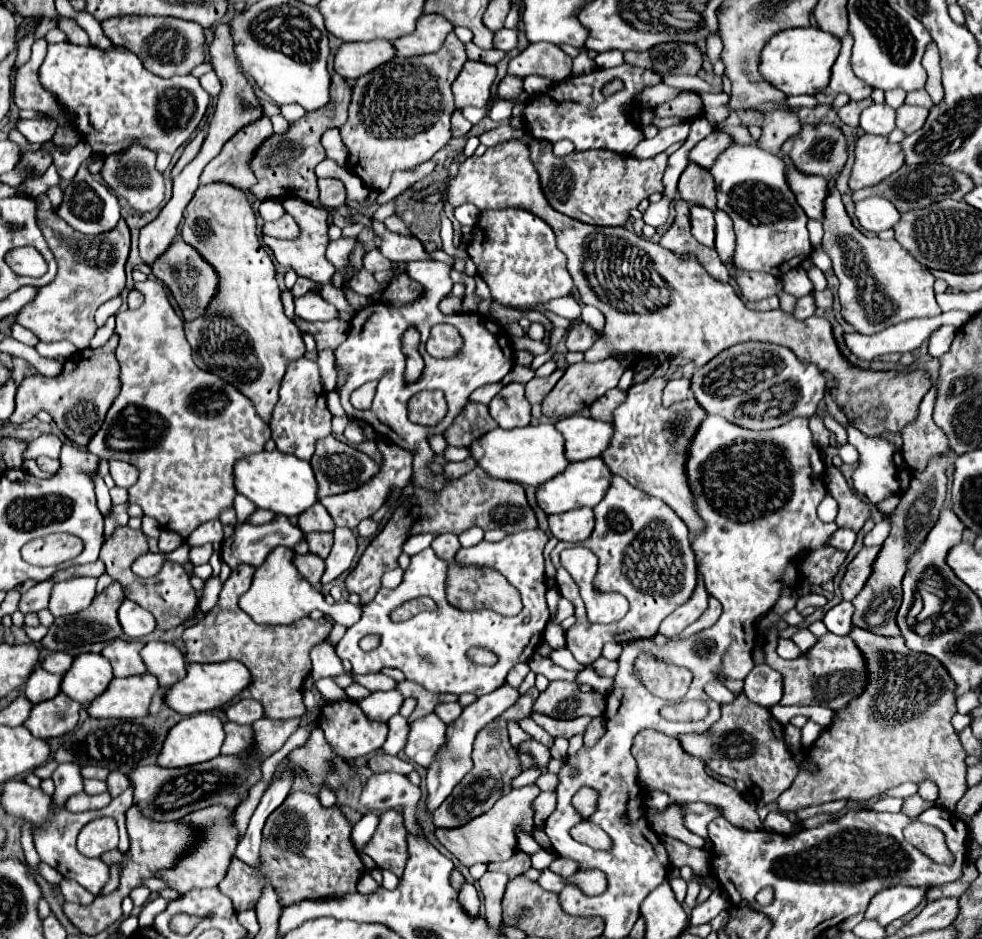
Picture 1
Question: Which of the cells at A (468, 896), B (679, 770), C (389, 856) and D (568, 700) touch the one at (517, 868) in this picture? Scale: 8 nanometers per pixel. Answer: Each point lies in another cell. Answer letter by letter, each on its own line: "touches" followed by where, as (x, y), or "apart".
A: apart
B: apart
C: apart
D: apart

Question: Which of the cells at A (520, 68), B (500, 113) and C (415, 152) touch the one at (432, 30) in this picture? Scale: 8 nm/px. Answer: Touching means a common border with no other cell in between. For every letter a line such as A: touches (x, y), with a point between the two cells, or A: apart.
A: apart
B: apart
C: touches (428, 53)

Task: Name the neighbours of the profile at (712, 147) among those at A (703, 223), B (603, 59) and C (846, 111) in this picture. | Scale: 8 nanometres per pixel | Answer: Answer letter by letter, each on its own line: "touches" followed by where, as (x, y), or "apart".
A: apart
B: apart
C: apart

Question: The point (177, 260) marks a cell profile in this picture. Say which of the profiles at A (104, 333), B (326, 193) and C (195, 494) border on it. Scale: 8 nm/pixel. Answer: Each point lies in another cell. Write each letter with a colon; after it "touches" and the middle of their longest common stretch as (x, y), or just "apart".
A: apart
B: apart
C: touches (162, 282)

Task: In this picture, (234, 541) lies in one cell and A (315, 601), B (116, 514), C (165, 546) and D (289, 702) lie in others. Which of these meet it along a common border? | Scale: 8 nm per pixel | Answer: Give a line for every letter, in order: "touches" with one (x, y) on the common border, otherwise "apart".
A: touches (271, 550)
B: apart
C: apart
D: touches (246, 564)

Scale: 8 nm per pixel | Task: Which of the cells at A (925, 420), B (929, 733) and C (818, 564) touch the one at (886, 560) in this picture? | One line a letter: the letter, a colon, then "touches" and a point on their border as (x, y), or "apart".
A: touches (929, 460)
B: touches (874, 633)
C: apart

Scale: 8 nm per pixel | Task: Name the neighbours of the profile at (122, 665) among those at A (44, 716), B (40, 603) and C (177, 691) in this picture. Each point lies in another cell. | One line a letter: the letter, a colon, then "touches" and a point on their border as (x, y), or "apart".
A: apart
B: apart
C: apart

